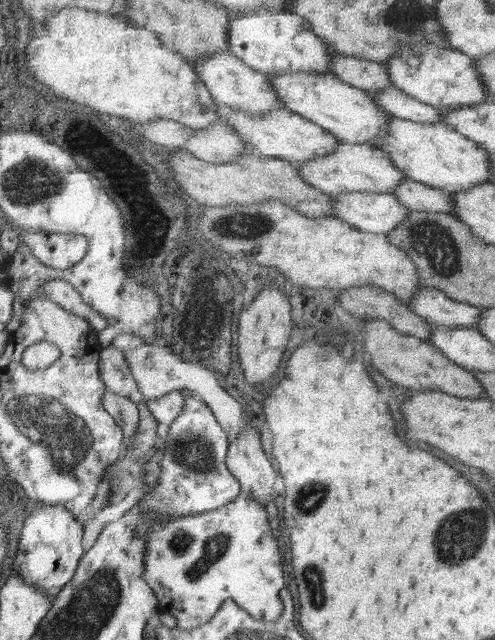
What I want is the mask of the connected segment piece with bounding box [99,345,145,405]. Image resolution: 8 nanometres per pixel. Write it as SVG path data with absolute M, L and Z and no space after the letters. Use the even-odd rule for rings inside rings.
M111 345L101 350L100 358L100 373L105 381L105 388L115 394L130 398L140 405L145 399L137 386L137 380L131 374L125 354Z

